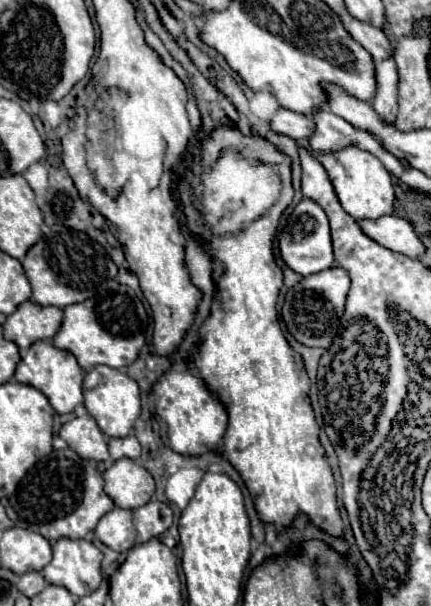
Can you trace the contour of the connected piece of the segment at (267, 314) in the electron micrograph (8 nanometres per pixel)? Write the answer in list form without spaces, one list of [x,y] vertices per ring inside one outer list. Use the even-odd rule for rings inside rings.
[[[220,127],[216,129],[208,139],[201,142],[202,154],[201,163],[197,168],[192,169],[190,178],[190,169],[188,168],[183,178],[178,180],[177,195],[183,206],[183,211],[187,217],[187,226],[189,231],[198,240],[200,232],[203,231],[203,215],[194,205],[196,197],[190,193],[190,183],[192,178],[198,177],[204,169],[214,165],[222,151],[234,149],[242,153],[248,159],[262,161],[266,165],[276,167],[276,173],[280,177],[282,189],[278,201],[260,217],[256,217],[252,223],[242,227],[240,231],[226,233],[226,235],[212,235],[208,247],[210,255],[214,261],[222,263],[222,271],[216,279],[216,295],[212,301],[210,317],[204,321],[200,327],[200,347],[194,353],[194,365],[200,373],[200,379],[206,383],[210,391],[214,391],[224,405],[228,413],[228,429],[224,435],[224,453],[226,459],[232,463],[232,467],[240,473],[242,481],[246,483],[250,497],[254,499],[258,517],[262,523],[272,525],[274,531],[280,535],[298,513],[304,513],[308,521],[316,527],[320,527],[326,535],[330,537],[342,537],[344,525],[340,519],[338,503],[336,503],[336,481],[332,477],[324,447],[318,441],[318,421],[310,405],[310,379],[304,371],[300,355],[288,345],[280,323],[278,323],[278,311],[276,311],[276,299],[282,289],[282,269],[274,261],[272,253],[272,239],[280,221],[282,211],[288,207],[286,205],[286,155],[276,151],[268,141],[262,141],[262,137],[252,135],[244,137],[236,127]]]

